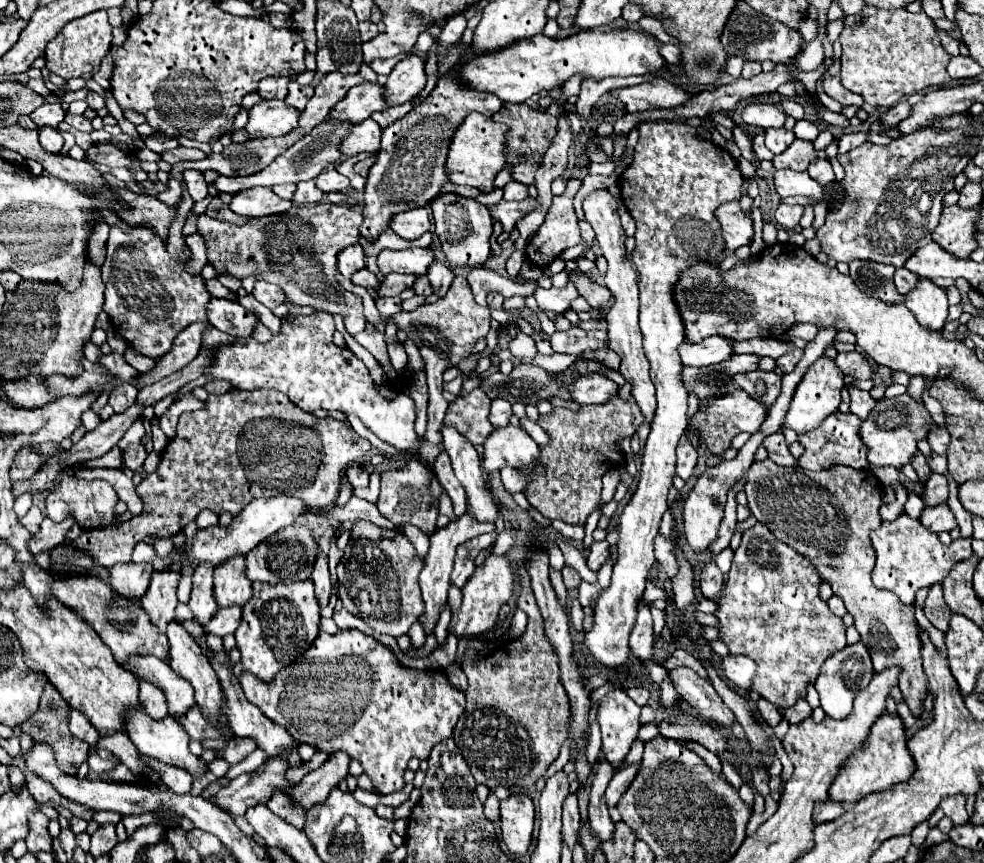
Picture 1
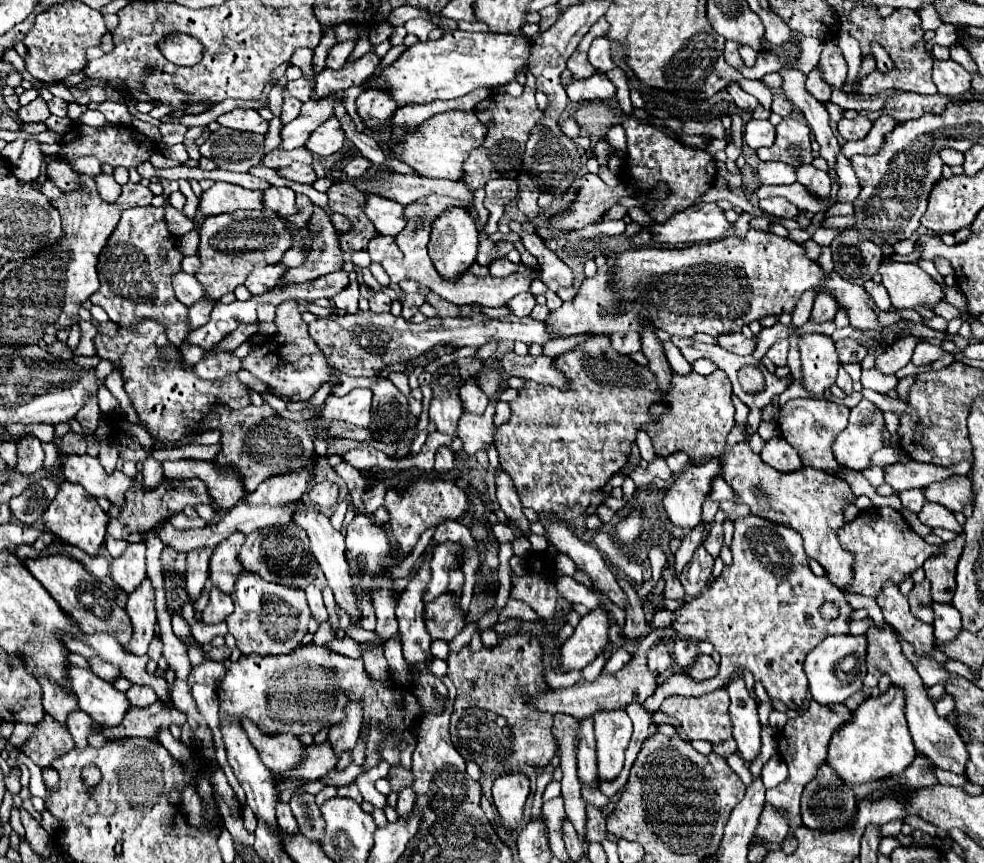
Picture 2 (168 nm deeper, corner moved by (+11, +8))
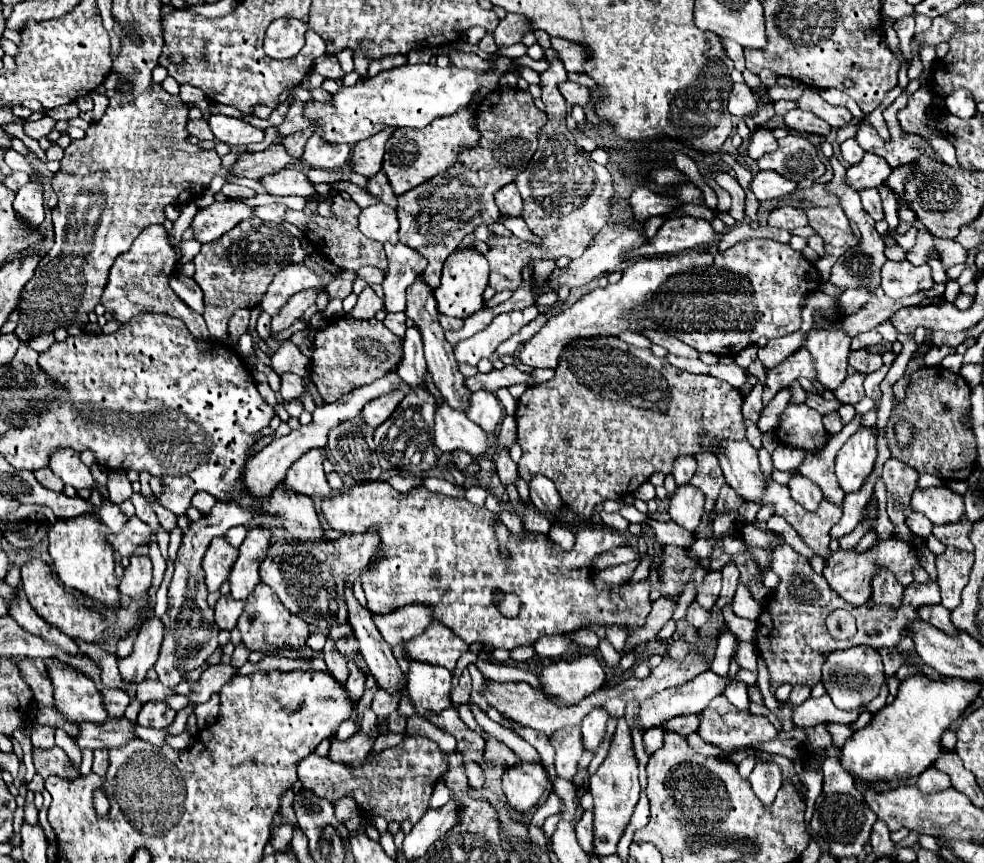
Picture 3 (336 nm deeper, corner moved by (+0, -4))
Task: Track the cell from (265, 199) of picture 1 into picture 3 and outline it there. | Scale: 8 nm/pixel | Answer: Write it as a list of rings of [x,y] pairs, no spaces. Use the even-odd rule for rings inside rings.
[[[226,199],[222,203],[212,203],[210,207],[198,209],[192,227],[194,227],[194,239],[200,243],[210,243],[218,237],[222,237],[226,231],[236,227],[240,221],[254,217],[254,207],[246,205],[244,201]]]

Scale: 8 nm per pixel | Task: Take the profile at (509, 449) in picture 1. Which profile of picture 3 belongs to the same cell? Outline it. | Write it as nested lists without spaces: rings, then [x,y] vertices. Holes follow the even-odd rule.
[[[442,403],[442,407],[436,409],[436,447],[442,453],[462,449],[462,451],[468,451],[474,459],[478,459],[488,449],[488,433],[480,425],[470,421],[462,411],[454,411]]]

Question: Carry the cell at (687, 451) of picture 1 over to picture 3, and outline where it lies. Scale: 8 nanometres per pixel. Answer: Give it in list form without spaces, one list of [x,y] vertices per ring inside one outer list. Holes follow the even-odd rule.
[[[686,455],[678,457],[678,461],[674,463],[674,471],[672,471],[672,475],[676,479],[676,485],[678,487],[686,485],[692,479],[694,471],[696,471],[696,459],[694,457],[686,457]]]

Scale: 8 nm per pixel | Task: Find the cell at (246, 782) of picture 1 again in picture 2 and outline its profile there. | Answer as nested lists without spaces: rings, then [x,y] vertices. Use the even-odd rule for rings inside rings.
[[[321,743],[321,745],[311,745],[305,749],[305,759],[301,761],[299,767],[281,773],[281,777],[291,779],[291,777],[299,777],[305,781],[319,781],[323,779],[331,769],[337,767],[339,757],[335,755],[335,751],[331,751],[331,743]]]

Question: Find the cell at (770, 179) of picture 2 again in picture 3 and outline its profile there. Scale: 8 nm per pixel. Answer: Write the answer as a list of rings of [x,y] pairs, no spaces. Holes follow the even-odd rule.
[[[760,171],[752,183],[750,183],[752,193],[762,201],[762,199],[772,199],[772,197],[782,197],[788,195],[796,189],[796,183],[774,173],[774,171]]]

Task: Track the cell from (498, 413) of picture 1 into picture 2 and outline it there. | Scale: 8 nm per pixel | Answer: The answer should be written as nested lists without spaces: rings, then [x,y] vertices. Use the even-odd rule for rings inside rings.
[[[469,379],[461,385],[461,401],[463,401],[463,407],[465,411],[471,411],[471,413],[483,413],[485,407],[489,405],[489,397],[483,395],[483,389],[479,387],[479,383],[475,383],[475,379]]]

